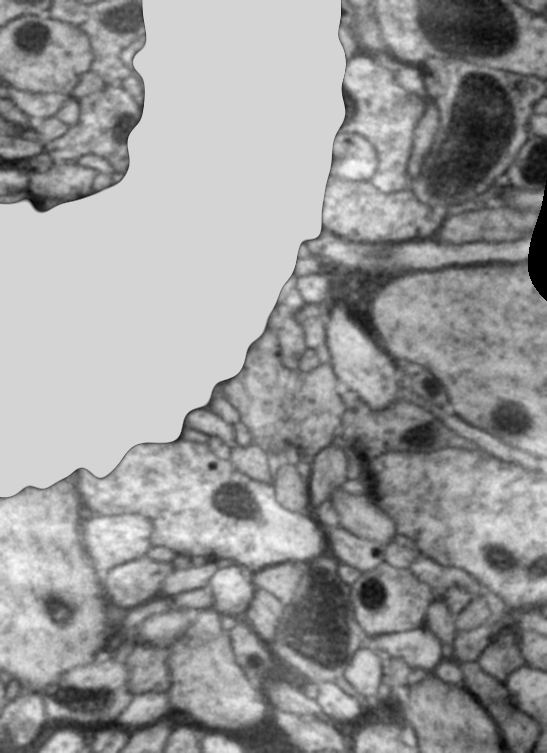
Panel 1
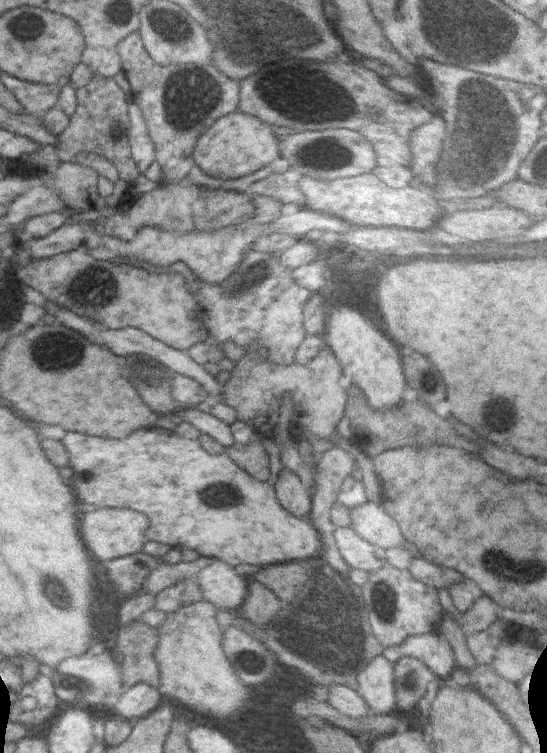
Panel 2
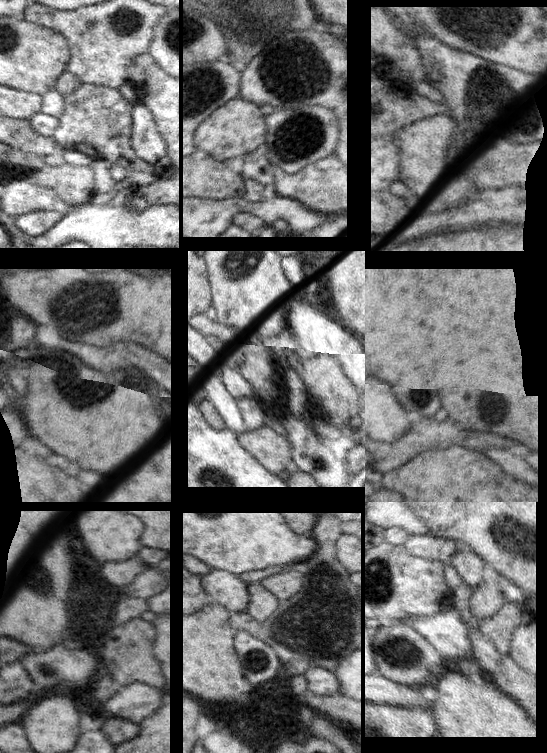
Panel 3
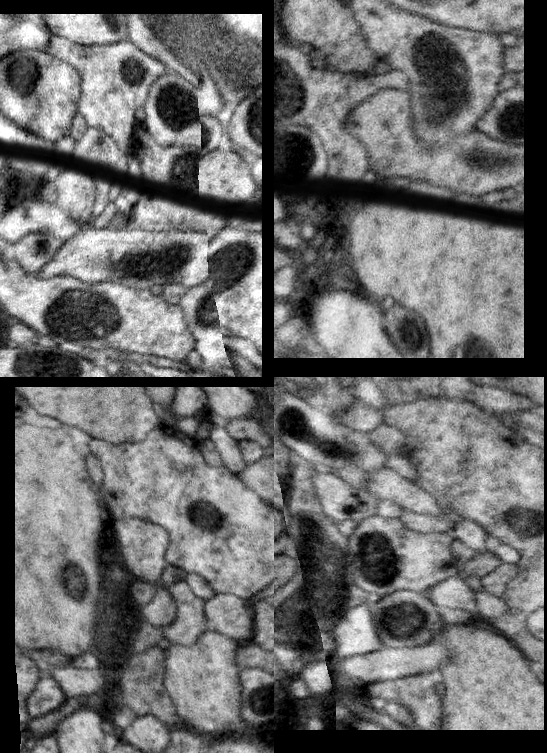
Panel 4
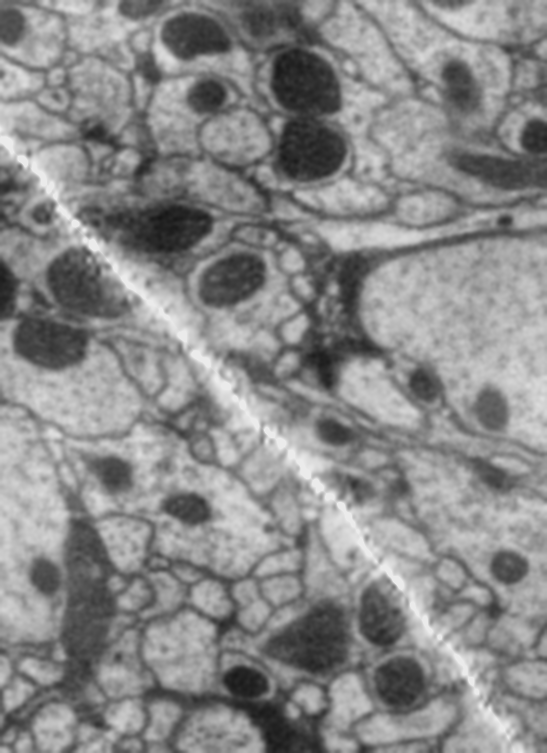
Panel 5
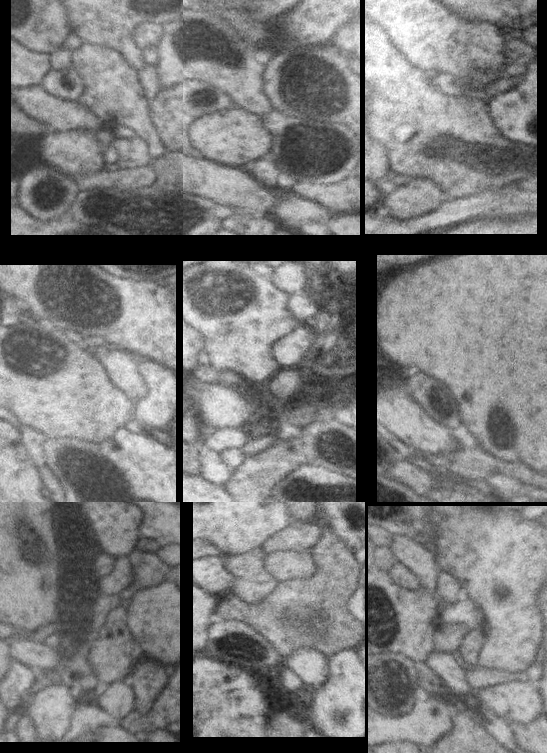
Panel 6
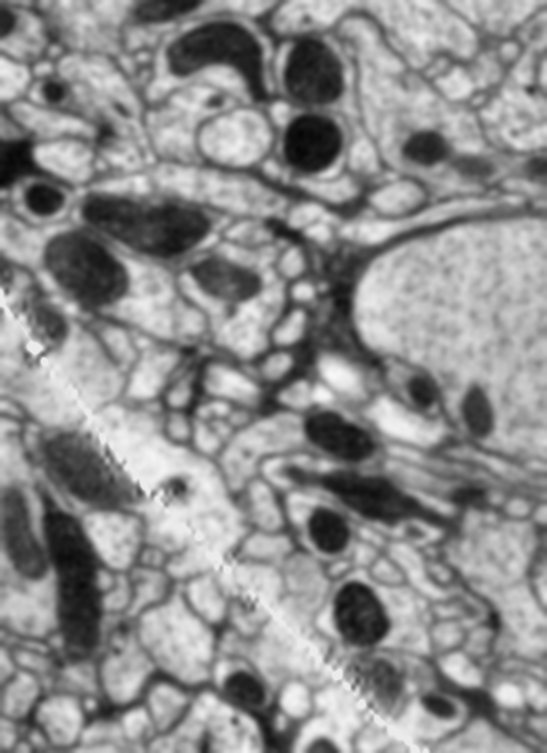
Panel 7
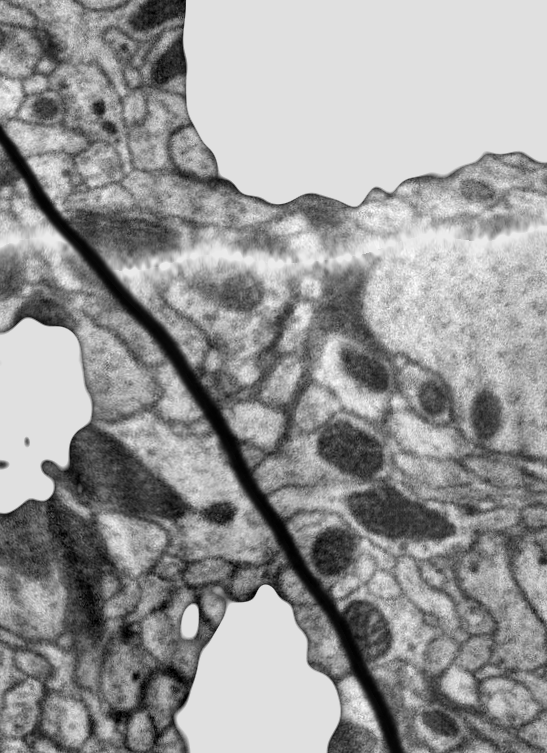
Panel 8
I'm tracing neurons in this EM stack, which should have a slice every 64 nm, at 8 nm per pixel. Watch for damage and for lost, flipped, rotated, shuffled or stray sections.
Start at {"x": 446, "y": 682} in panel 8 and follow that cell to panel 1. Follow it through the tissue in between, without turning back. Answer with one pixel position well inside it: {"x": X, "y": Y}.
{"x": 422, "y": 648}

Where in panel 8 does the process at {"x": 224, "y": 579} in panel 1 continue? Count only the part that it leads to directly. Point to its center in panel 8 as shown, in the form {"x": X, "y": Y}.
{"x": 219, "y": 608}

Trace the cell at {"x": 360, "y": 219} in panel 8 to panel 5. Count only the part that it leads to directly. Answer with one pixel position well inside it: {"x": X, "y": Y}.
{"x": 431, "y": 207}

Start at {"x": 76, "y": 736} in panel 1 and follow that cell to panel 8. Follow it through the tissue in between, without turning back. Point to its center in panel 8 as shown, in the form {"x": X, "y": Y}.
{"x": 68, "y": 722}

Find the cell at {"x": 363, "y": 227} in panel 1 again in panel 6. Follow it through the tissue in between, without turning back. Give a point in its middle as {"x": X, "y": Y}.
{"x": 351, "y": 195}

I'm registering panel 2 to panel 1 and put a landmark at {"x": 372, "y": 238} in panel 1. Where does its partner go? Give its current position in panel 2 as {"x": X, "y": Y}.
{"x": 379, "y": 225}

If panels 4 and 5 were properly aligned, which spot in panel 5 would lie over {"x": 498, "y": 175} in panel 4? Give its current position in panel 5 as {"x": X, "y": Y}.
{"x": 522, "y": 188}

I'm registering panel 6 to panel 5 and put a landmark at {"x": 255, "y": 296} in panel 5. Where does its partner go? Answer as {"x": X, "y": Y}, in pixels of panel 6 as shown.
{"x": 251, "y": 310}

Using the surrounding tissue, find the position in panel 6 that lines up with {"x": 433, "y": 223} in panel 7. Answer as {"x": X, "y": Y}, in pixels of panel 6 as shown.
{"x": 437, "y": 223}

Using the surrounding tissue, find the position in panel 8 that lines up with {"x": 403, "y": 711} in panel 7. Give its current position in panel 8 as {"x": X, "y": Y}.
{"x": 409, "y": 724}

